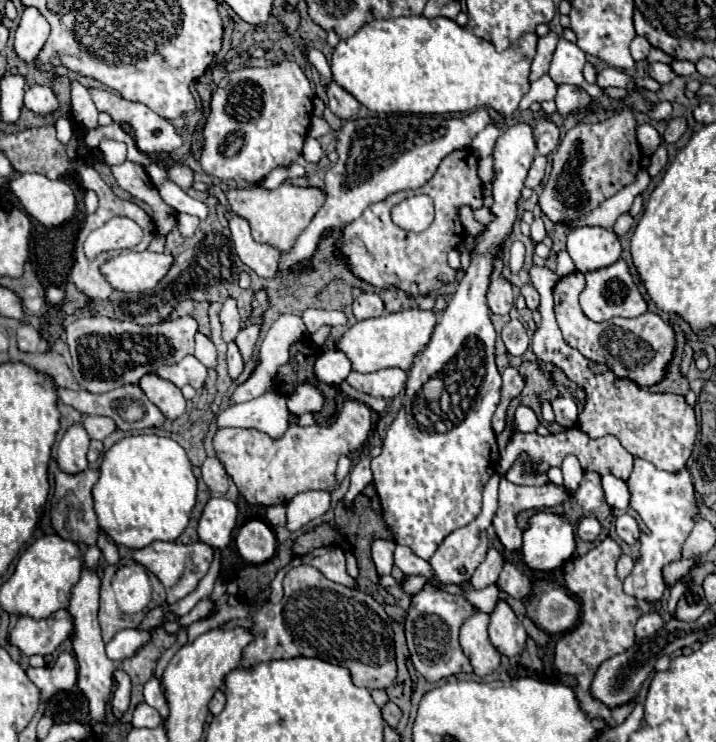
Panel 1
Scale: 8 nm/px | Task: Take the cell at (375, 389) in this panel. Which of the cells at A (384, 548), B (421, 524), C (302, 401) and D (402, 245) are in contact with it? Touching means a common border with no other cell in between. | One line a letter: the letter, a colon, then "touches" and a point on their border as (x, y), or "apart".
A: apart
B: touches (404, 384)
C: apart
D: apart

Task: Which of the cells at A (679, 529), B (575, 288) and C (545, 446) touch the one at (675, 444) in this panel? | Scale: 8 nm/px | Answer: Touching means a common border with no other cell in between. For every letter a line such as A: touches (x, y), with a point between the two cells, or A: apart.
A: touches (657, 467)
B: touches (583, 352)
C: touches (606, 435)

